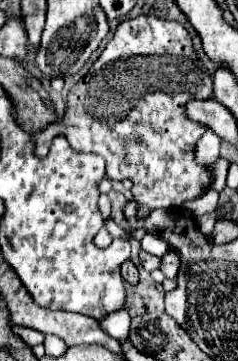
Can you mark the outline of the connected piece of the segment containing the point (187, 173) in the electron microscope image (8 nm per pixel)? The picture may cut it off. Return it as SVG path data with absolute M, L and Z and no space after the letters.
M156 16L124 20L116 28L114 38L108 42L100 58L92 64L90 72L70 90L64 120L30 134L34 154L44 158L52 138L64 134L76 152L102 156L106 160L106 176L110 180L132 180L132 196L138 202L138 218L148 216L156 208L176 210L210 188L208 170L200 168L194 160L196 142L206 128L188 120L184 114L184 106L190 98L212 98L212 76L198 60L184 26L178 22L160 20Z

